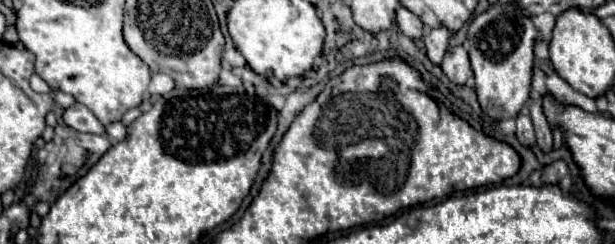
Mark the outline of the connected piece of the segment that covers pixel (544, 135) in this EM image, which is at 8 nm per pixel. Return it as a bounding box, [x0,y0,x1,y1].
[531,99,553,151]

